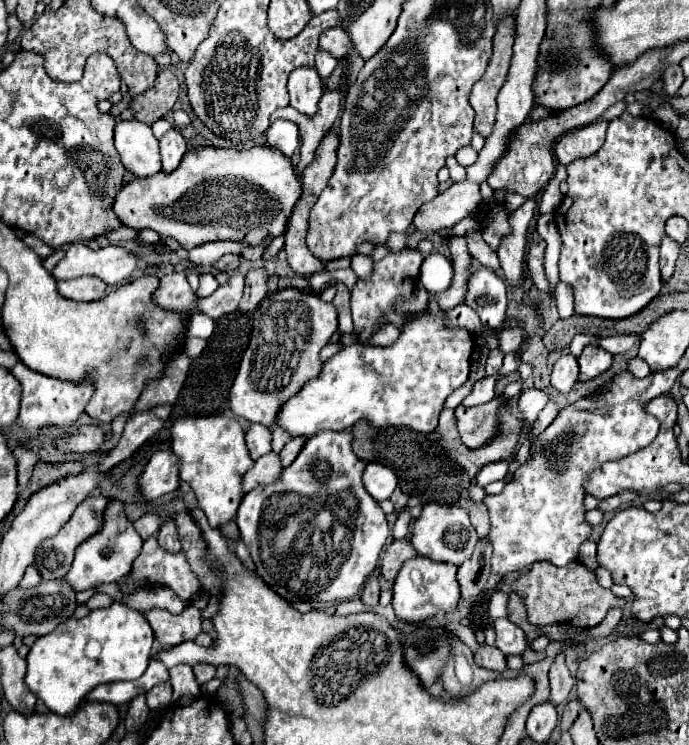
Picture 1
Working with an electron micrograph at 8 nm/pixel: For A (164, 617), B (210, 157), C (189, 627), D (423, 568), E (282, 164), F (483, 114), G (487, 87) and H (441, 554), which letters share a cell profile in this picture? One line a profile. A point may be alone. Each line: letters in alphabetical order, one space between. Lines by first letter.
A C
B E
D
F G
H

